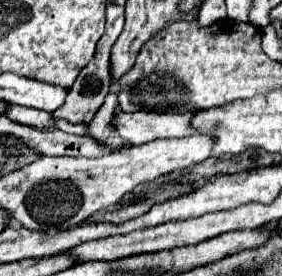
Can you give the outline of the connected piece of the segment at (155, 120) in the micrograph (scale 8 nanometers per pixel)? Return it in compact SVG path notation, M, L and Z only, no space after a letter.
M194 111L190 113L116 113L114 129L118 135L132 145L142 145L154 139L172 139L172 137L188 137L194 131L190 129L190 121Z

